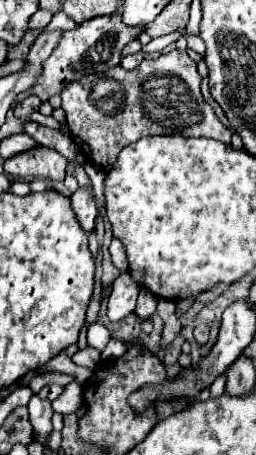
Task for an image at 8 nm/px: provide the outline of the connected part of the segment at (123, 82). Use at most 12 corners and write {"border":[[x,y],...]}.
{"border":[[177,49],[61,93],[71,139],[103,171],[147,135],[231,131]]}

